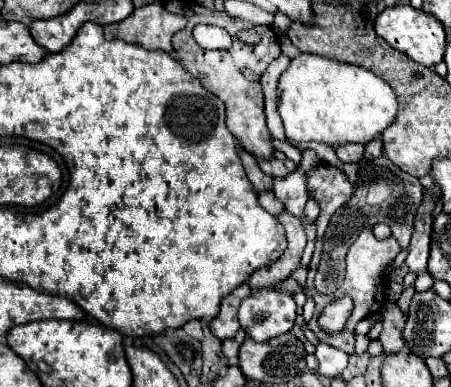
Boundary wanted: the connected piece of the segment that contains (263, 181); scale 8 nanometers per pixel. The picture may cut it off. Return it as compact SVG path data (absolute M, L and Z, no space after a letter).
M238 148L238 154L240 154L240 160L242 160L242 164L244 164L244 168L246 168L246 174L248 174L248 180L252 182L252 186L256 188L256 192L270 192L272 190L272 178L268 178L262 170L260 170L260 166L258 166L258 162L256 162L256 158L252 156L252 154L248 154L248 152L244 152L242 148Z

